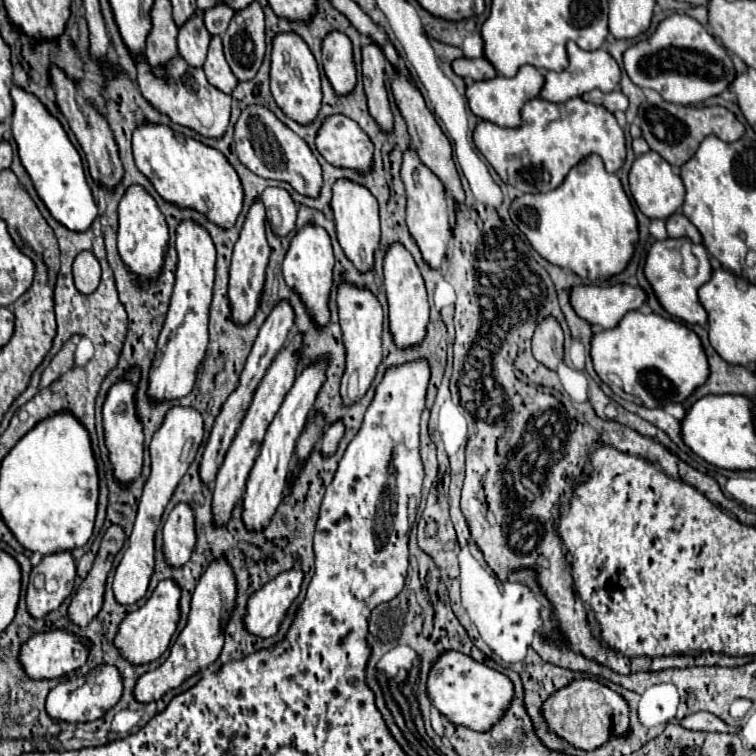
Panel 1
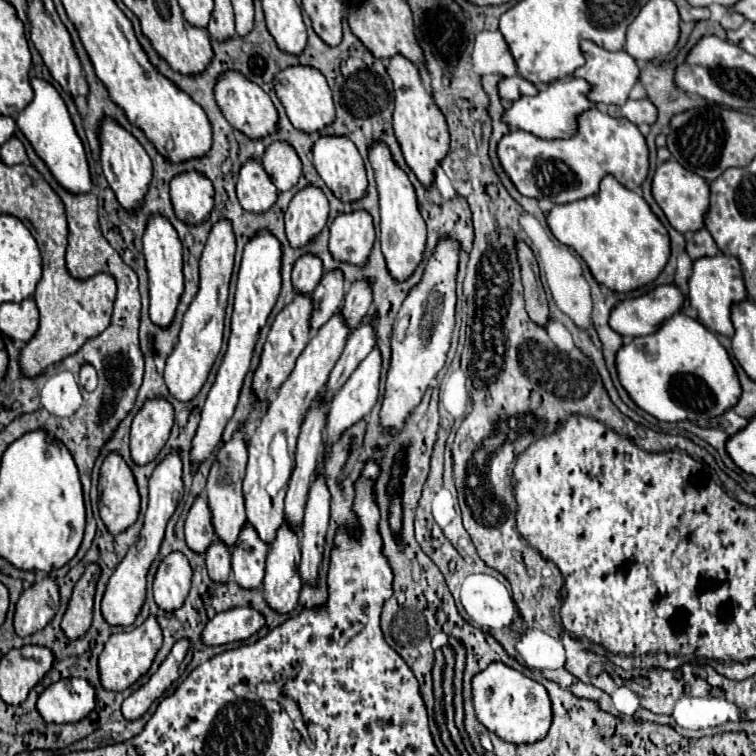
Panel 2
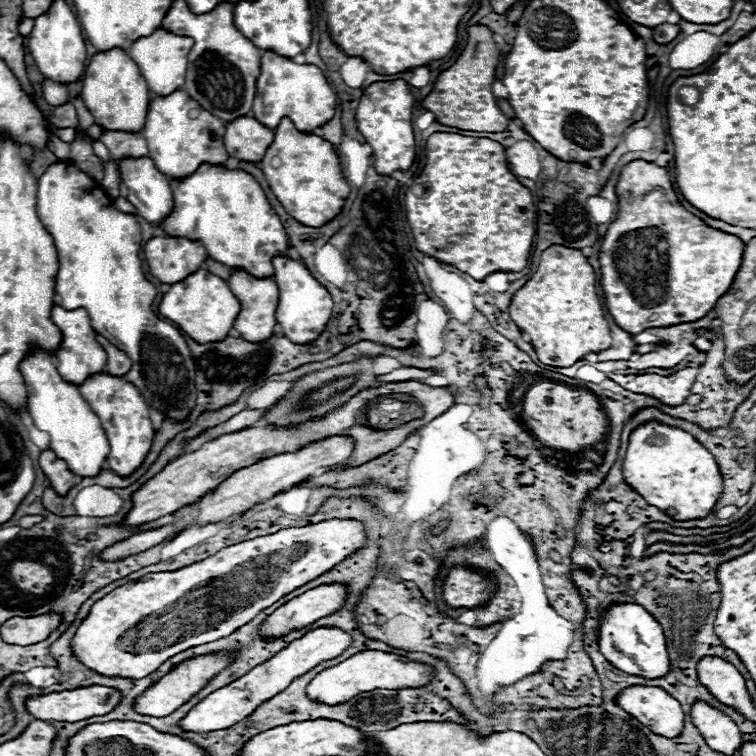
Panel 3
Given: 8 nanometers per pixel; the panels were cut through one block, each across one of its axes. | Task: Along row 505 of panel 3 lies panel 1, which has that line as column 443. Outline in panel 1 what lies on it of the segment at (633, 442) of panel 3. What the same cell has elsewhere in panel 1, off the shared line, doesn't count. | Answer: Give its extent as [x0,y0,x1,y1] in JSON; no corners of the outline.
[426,652,512,732]

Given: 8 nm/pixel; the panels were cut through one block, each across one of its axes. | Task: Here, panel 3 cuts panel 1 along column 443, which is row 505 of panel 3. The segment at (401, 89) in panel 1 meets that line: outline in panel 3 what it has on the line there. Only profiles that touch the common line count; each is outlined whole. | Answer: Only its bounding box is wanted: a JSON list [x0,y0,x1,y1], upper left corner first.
[124,380,454,526]

